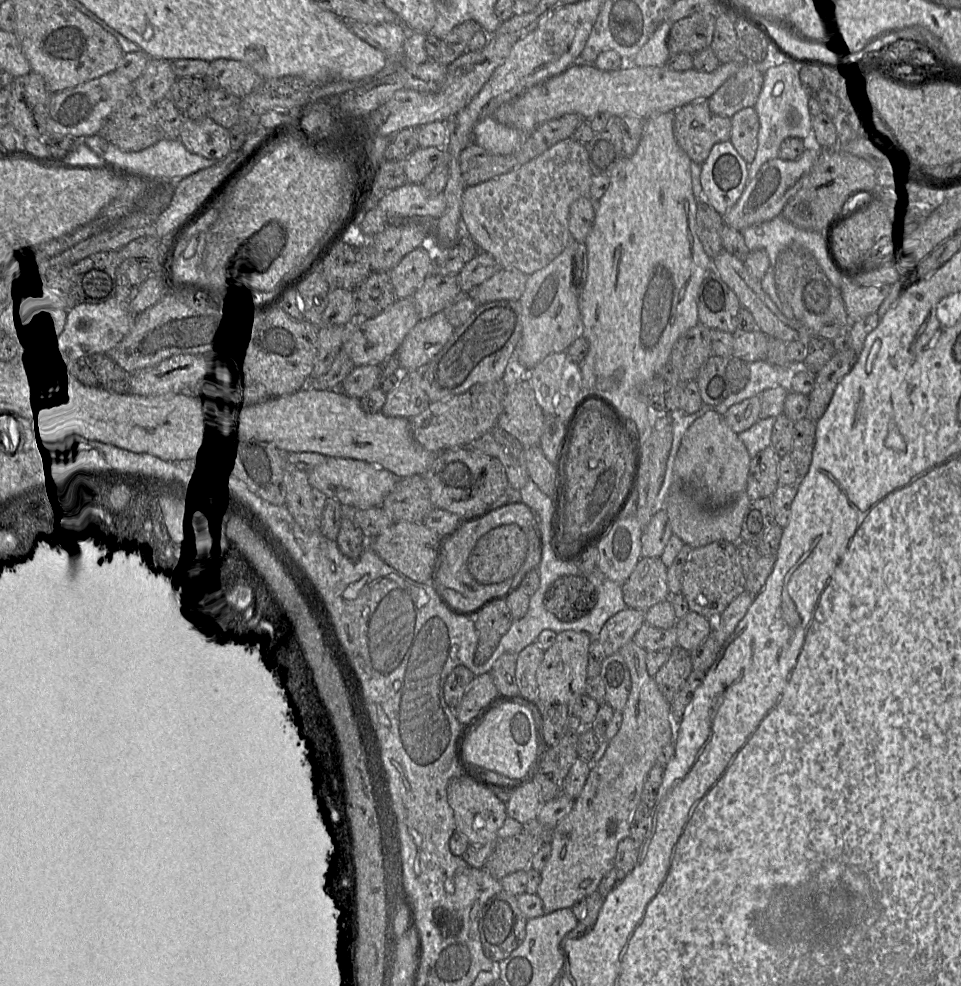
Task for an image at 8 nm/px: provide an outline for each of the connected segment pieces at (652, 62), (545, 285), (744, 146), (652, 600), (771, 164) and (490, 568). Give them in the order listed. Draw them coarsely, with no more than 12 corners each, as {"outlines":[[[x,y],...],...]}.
{"outlines":[[[663,21],[633,58],[637,67],[664,67],[673,23]],[[576,241],[528,276],[513,356],[533,369],[581,336]],[[754,108],[731,118],[730,142],[747,164],[755,158]],[[642,557],[621,584],[626,607],[647,611],[669,599],[660,557]],[[819,150],[774,158],[722,215],[741,231],[781,215]],[[517,524],[498,526],[471,551],[481,584],[512,578],[528,552]]]}

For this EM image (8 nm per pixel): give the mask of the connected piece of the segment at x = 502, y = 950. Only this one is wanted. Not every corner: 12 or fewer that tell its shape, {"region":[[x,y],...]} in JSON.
{"region":[[502,890],[479,914],[486,956],[506,959],[524,941],[517,896]]}

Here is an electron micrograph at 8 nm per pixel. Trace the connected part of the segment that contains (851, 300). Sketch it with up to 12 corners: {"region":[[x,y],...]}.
{"region":[[888,285],[839,289],[850,322],[877,312]]}

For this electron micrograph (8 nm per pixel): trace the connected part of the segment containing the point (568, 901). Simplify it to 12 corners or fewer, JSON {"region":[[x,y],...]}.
{"region":[[633,640],[618,733],[552,830],[544,914],[595,891],[662,749],[670,703]]}

